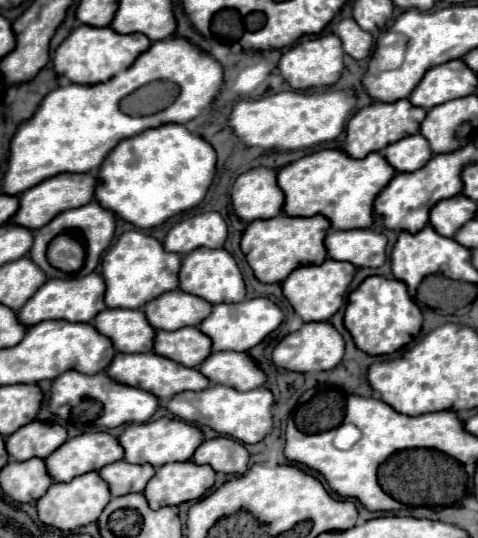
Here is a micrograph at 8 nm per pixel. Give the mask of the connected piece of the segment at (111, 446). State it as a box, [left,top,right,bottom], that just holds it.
[46,432,124,482]

